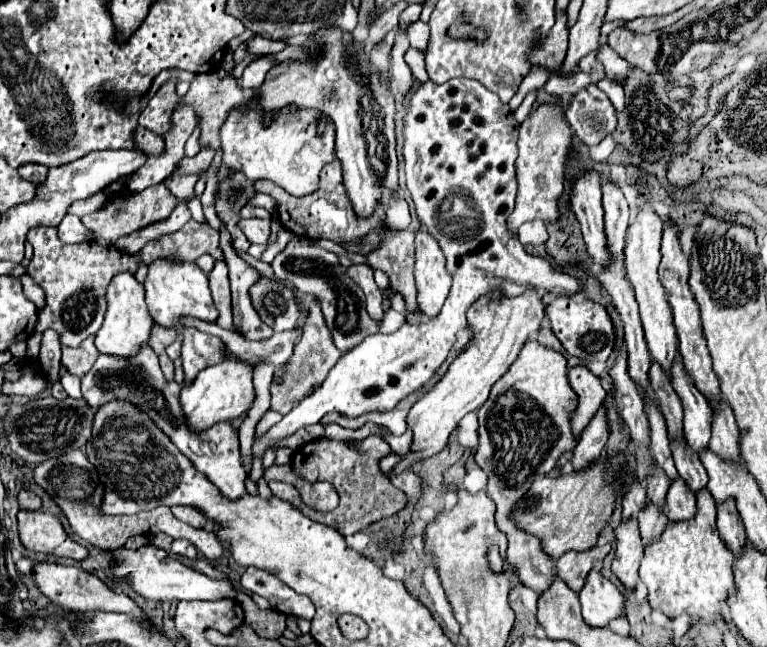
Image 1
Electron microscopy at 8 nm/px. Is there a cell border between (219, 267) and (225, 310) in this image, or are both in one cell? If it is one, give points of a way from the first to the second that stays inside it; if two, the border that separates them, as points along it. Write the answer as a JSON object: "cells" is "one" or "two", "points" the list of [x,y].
{"cells":"one","points":[[215,289]]}

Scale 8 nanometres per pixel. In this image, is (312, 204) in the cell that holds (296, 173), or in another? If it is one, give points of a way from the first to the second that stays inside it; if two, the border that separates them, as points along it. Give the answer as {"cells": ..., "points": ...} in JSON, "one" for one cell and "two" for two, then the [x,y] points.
{"cells":"two","points":[[253,181],[266,179],[275,182],[281,189],[286,190],[292,196],[307,196],[318,189],[319,175],[322,168],[337,159]]}

